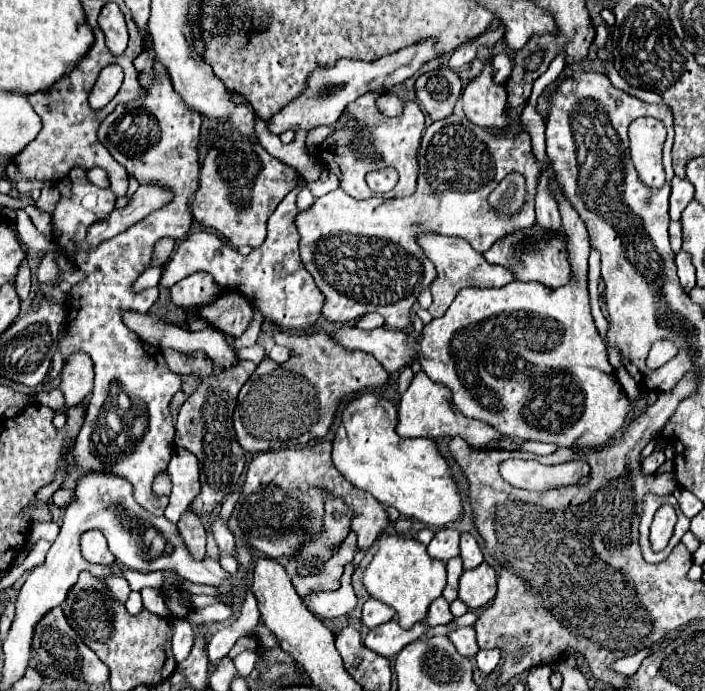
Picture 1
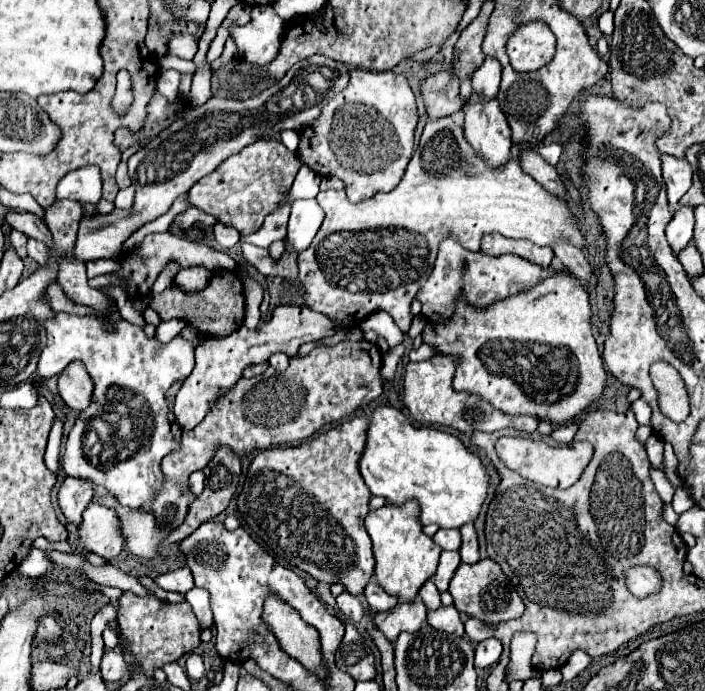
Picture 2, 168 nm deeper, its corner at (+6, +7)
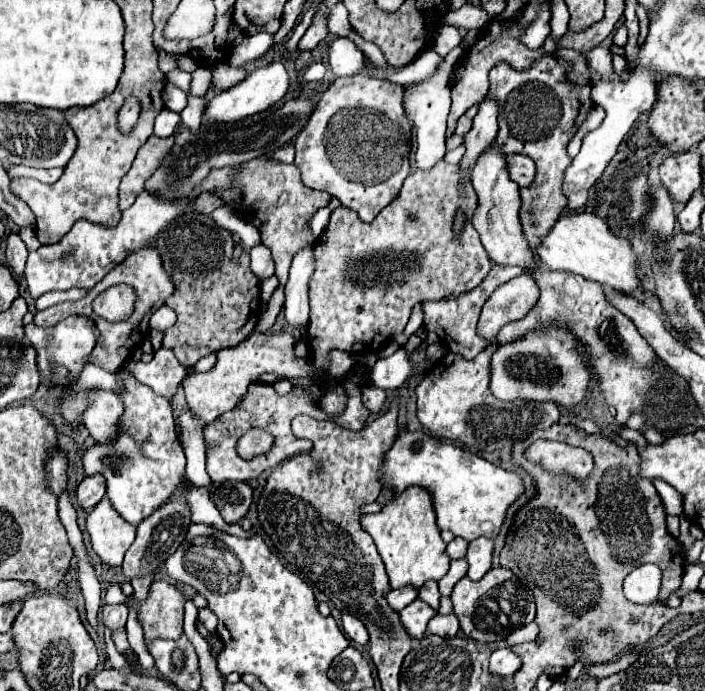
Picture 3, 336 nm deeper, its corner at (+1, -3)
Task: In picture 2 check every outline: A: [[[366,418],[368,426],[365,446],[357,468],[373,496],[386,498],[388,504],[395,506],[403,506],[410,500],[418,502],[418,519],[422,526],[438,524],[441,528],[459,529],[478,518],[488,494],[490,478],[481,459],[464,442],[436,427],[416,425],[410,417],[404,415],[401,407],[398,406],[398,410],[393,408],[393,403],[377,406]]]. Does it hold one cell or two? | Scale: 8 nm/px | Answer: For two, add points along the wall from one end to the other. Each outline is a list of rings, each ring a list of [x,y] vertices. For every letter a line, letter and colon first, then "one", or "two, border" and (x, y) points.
A: one

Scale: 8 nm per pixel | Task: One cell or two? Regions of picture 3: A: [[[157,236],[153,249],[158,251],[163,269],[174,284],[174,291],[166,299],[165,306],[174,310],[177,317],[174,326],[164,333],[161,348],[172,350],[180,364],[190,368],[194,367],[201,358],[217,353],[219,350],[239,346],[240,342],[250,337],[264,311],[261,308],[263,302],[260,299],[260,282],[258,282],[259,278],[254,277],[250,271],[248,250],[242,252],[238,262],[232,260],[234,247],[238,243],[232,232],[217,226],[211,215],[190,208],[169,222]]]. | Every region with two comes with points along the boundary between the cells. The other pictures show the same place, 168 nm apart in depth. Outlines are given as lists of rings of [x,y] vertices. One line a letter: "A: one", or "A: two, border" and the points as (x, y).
A: one

